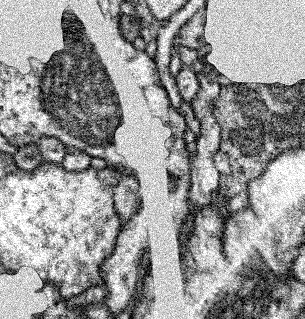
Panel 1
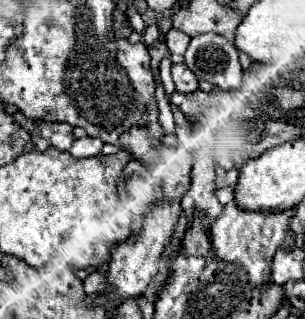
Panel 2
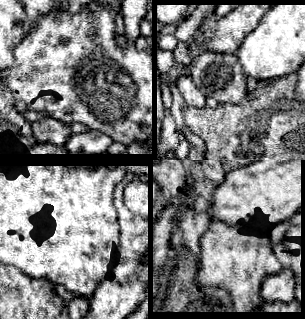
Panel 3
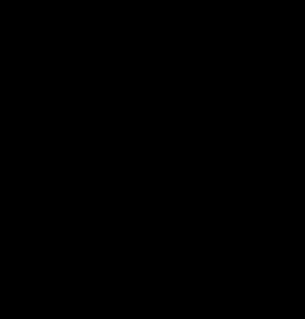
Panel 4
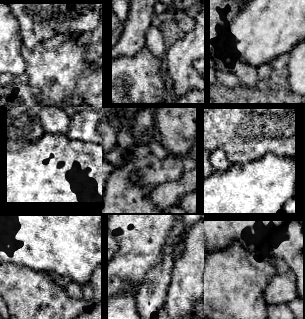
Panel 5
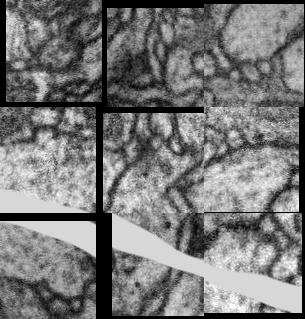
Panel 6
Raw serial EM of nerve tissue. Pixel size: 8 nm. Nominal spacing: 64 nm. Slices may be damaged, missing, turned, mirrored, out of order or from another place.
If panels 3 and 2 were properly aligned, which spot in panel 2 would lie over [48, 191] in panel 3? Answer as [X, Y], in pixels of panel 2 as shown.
[49, 182]

